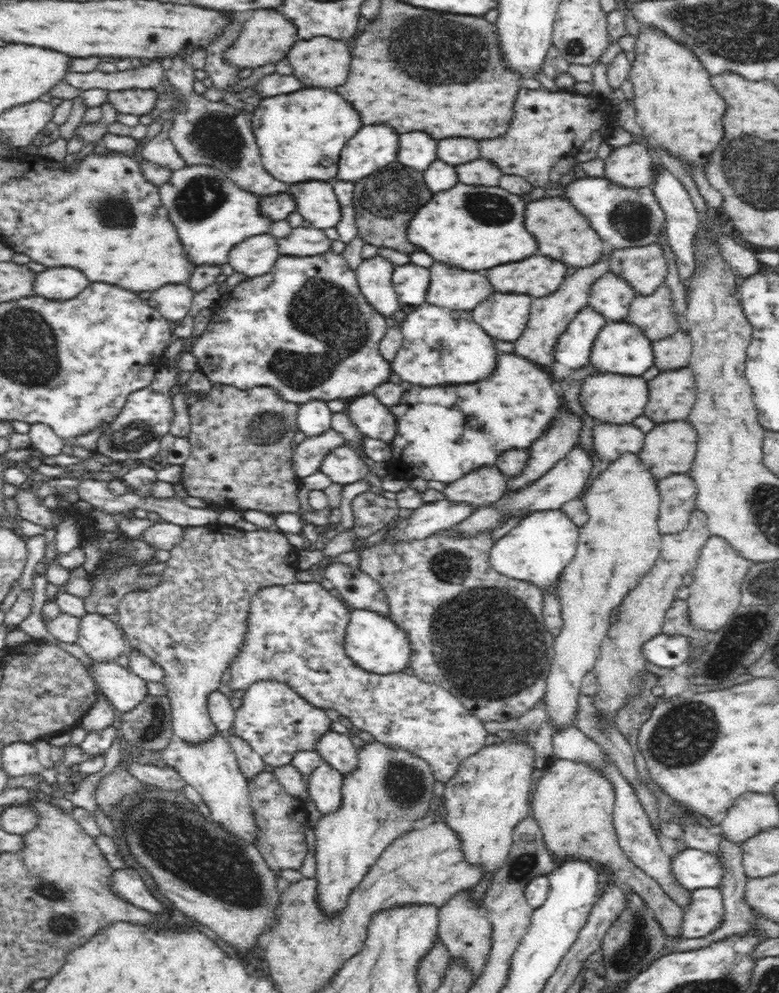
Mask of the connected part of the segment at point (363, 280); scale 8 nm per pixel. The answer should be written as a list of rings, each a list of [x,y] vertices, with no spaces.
[[[376,254],[364,258],[355,270],[361,294],[384,317],[398,310],[399,300],[392,282],[395,264]]]

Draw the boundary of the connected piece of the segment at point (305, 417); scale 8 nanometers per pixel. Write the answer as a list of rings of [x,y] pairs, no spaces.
[[[325,401],[306,402],[300,405],[298,410],[297,427],[306,436],[318,436],[330,430],[333,414]]]

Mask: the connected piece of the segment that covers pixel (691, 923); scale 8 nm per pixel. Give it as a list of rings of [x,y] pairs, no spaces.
[[[721,888],[692,891],[690,904],[683,907],[681,936],[700,938],[713,933],[723,921],[724,913]]]

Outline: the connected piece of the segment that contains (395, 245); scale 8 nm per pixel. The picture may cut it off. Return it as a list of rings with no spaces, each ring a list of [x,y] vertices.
[[[398,161],[384,166],[368,177],[361,178],[355,183],[353,194],[358,236],[362,237],[364,242],[379,248],[391,248],[408,254],[420,252],[418,246],[410,246],[406,230],[410,214],[414,214],[414,210],[418,210],[418,206],[422,206],[422,202],[426,202],[430,196],[432,192],[426,188],[422,174]]]

